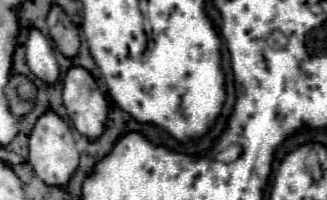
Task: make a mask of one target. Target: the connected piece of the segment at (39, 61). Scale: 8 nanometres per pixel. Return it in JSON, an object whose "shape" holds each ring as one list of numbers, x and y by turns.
{"shape":[[33,29,29,33,27,65,47,85,53,85,59,79,59,65,57,65,55,53,53,53,53,47,43,37,43,33,37,29]]}

